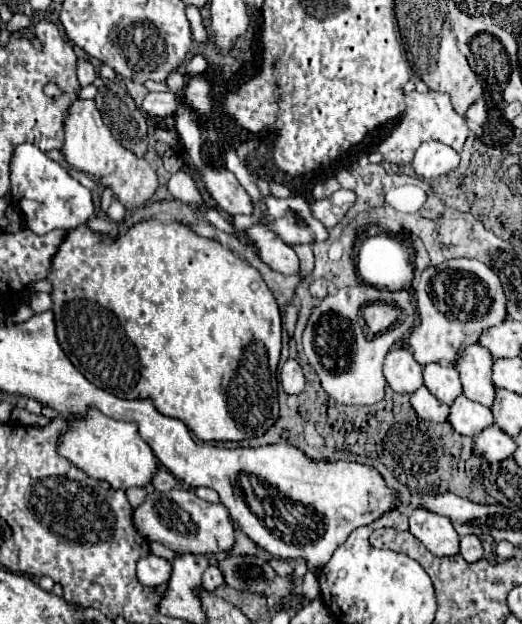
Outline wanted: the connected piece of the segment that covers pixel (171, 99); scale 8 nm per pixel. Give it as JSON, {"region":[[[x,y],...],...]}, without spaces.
{"region":[[[165,91],[165,93],[149,93],[145,99],[143,99],[143,105],[141,109],[147,113],[147,115],[155,115],[155,117],[169,117],[177,111],[177,95],[171,93],[171,91]]]}

